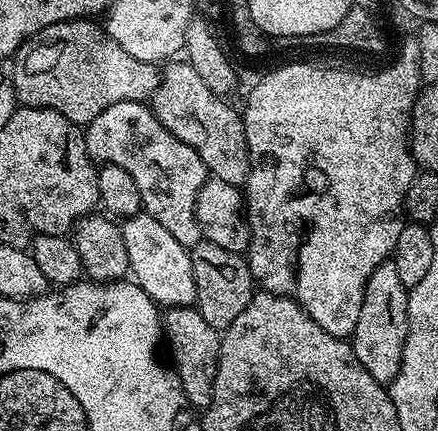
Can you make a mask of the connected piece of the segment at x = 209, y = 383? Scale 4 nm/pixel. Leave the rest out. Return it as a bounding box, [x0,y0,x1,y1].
[163,305,221,410]

